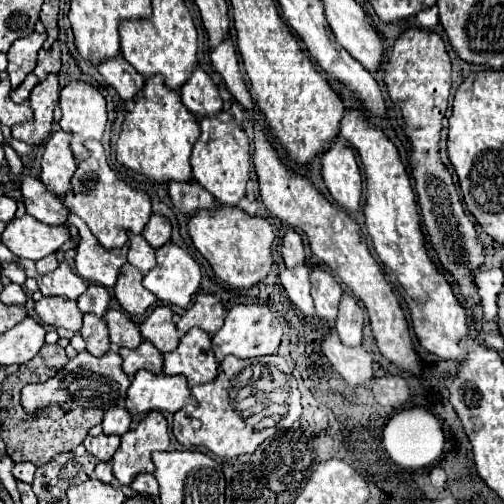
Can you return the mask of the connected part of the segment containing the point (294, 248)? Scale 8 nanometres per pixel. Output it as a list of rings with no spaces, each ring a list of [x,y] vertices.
[[[289,229],[285,233],[283,243],[281,243],[281,257],[283,257],[287,267],[297,267],[299,263],[305,261],[303,241],[301,241],[301,235],[295,229]]]

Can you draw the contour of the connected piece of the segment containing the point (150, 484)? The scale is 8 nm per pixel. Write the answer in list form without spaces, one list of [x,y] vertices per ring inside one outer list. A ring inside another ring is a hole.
[[[137,475],[135,481],[129,485],[133,491],[141,493],[141,495],[149,495],[149,497],[157,497],[159,495],[159,487],[157,487],[157,479],[153,475]]]

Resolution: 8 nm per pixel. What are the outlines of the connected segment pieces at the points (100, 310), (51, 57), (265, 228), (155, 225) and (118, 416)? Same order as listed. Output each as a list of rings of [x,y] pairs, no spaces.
[[[89,285],[87,291],[77,299],[81,313],[95,313],[99,317],[105,315],[105,311],[109,309],[109,303],[111,303],[111,295],[101,285]]]
[[[59,47],[51,49],[51,51],[45,51],[41,49],[39,51],[39,61],[37,61],[37,67],[35,67],[35,75],[43,81],[49,73],[59,73],[61,69],[61,53],[59,53]]]
[[[169,181],[169,197],[181,213],[185,215],[193,213],[187,223],[191,241],[195,249],[211,263],[219,279],[223,279],[233,287],[249,289],[267,277],[273,265],[273,257],[271,257],[273,229],[267,223],[267,219],[257,215],[247,215],[243,209],[231,205],[219,203],[215,207],[215,199],[209,195],[209,191],[199,187],[199,183],[195,181],[187,181],[187,183]]]
[[[151,215],[149,223],[143,229],[143,237],[157,249],[171,239],[171,223],[163,215]]]
[[[115,405],[105,411],[105,417],[103,417],[105,435],[123,435],[129,431],[129,425],[131,425],[131,413],[125,407]]]

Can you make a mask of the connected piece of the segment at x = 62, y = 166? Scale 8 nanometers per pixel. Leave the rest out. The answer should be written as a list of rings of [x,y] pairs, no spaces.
[[[55,131],[47,143],[41,157],[41,181],[49,191],[63,197],[71,189],[71,177],[77,169],[75,159],[69,149],[71,135],[65,131]]]

